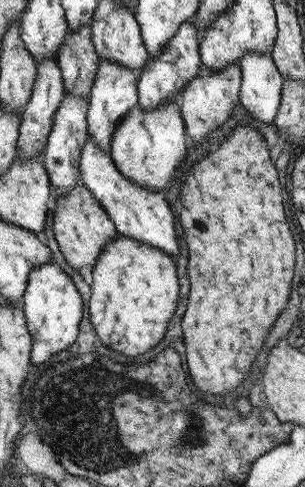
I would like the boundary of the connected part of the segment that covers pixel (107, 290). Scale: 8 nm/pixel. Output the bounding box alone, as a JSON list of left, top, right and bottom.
[89,232,179,358]

